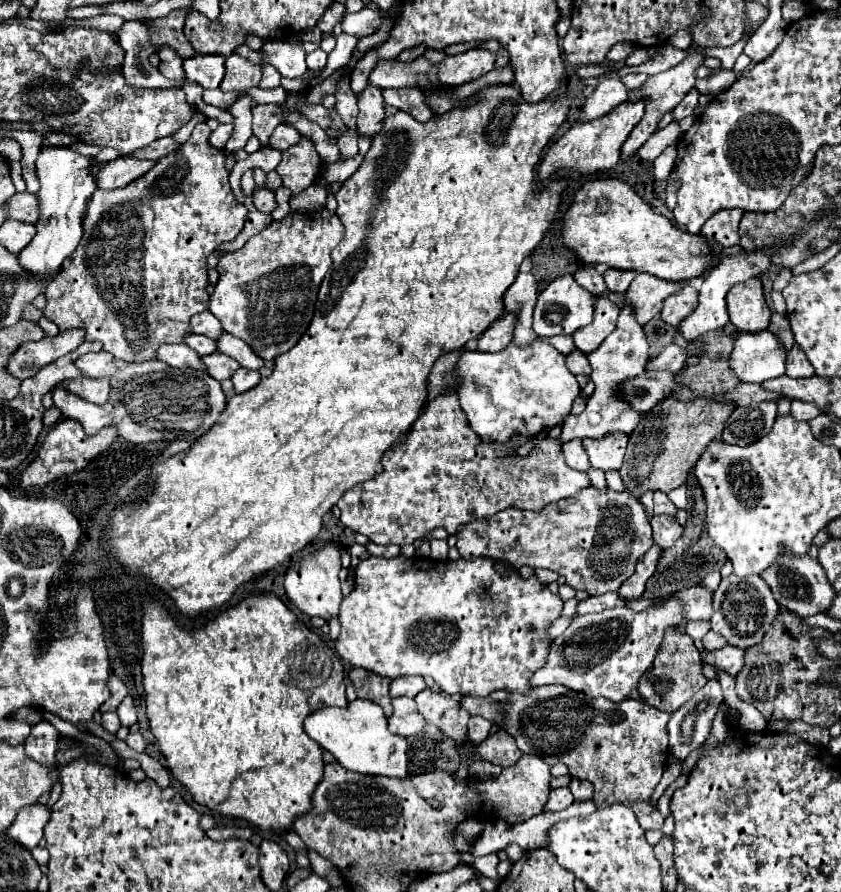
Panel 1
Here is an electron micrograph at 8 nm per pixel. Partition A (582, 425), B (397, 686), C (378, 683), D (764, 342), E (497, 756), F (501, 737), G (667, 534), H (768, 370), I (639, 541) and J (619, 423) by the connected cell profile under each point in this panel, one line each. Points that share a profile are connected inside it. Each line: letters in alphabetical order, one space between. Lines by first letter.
A J
B
C
D H
E F
G
I

